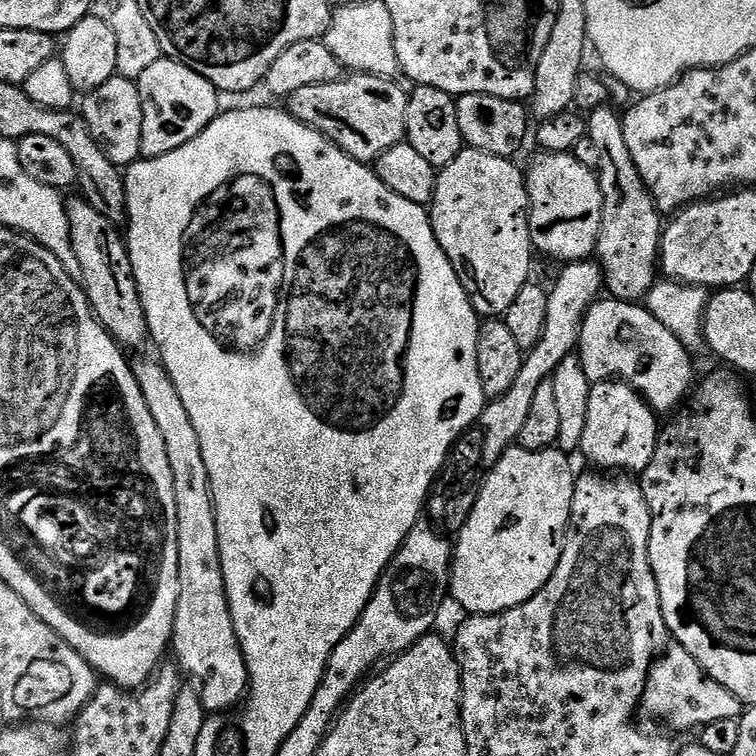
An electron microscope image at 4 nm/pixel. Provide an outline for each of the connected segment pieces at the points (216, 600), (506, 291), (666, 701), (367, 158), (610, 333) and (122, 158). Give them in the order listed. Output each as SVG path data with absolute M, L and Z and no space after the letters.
M159 359L135 361L132 373L158 426L158 434L162 434L162 442L166 442L166 458L170 458L170 474L174 474L174 506L178 510L178 606L174 614L170 652L176 655L175 663L197 680L195 683L205 713L224 714L245 699L248 667L228 605L206 458L202 458L198 430L194 430L194 422L190 422L190 414L186 414L186 406L182 406L178 386L174 386Z
M465 147L444 168L439 169L436 189L430 205L432 229L438 238L438 246L450 258L454 274L462 282L477 316L500 318L510 310L518 290L530 283L532 272L532 235L528 225L528 182L525 173L507 156L486 154L482 150Z
M673 643L664 649L662 655L653 663L648 672L648 681L644 687L644 697L640 708L648 716L677 728L680 732L699 730L710 722L740 720L742 705L740 699L726 686L704 673L704 668L684 649L681 644Z
M348 74L334 82L318 86L302 86L287 101L287 111L296 120L318 130L327 140L333 140L350 158L371 165L386 150L405 143L406 106L409 93L386 76Z
M611 298L597 300L582 322L578 355L582 370L586 370L586 378L593 384L601 384L604 380L629 384L657 414L675 413L687 401L694 388L693 353L687 352L682 342L678 342L678 338L674 338L674 334L670 334L670 330L666 330L666 326L662 326L662 322L658 322L658 318L654 318L647 307L636 302Z
M119 74L112 76L102 86L83 97L82 115L94 142L102 148L106 158L121 170L141 159L142 150L142 98L140 85L135 79Z

